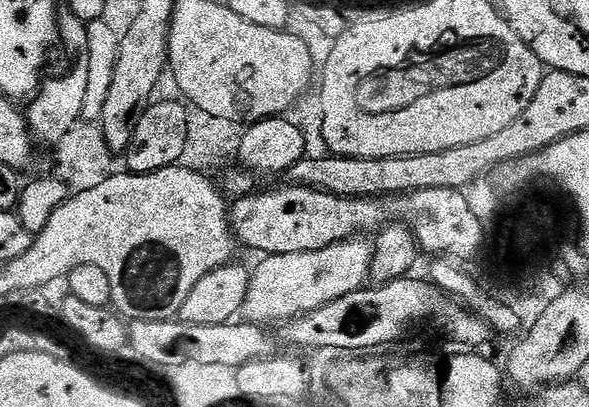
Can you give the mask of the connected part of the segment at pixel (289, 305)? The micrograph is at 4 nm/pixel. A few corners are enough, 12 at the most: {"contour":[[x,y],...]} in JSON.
{"contour":[[374,246],[269,255],[250,323],[284,323],[366,288]]}

